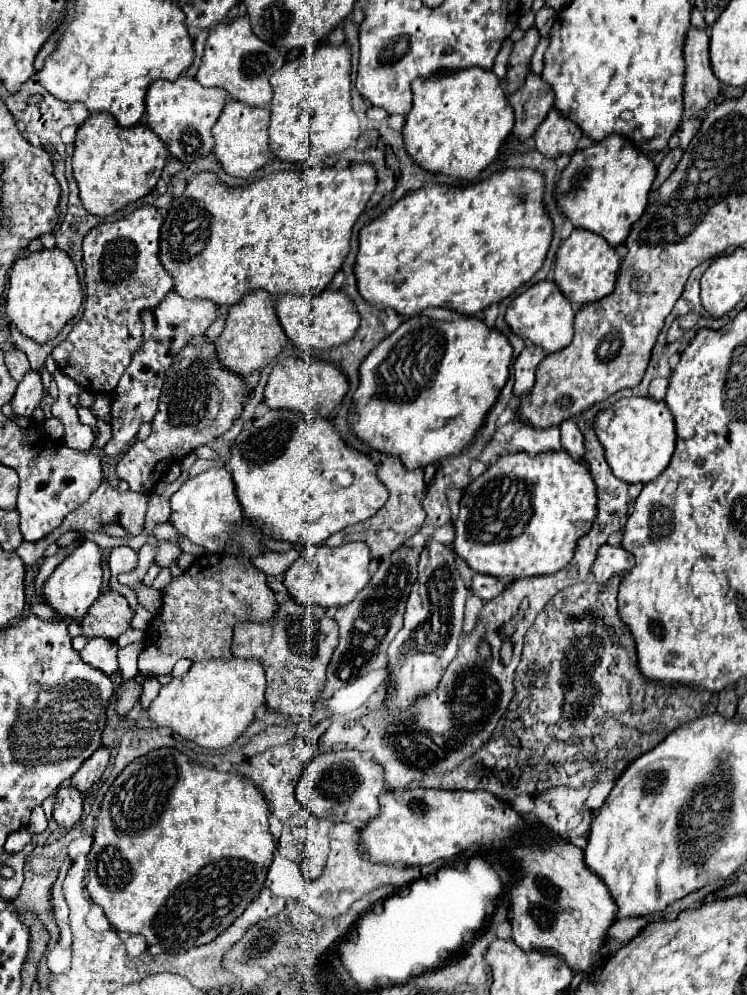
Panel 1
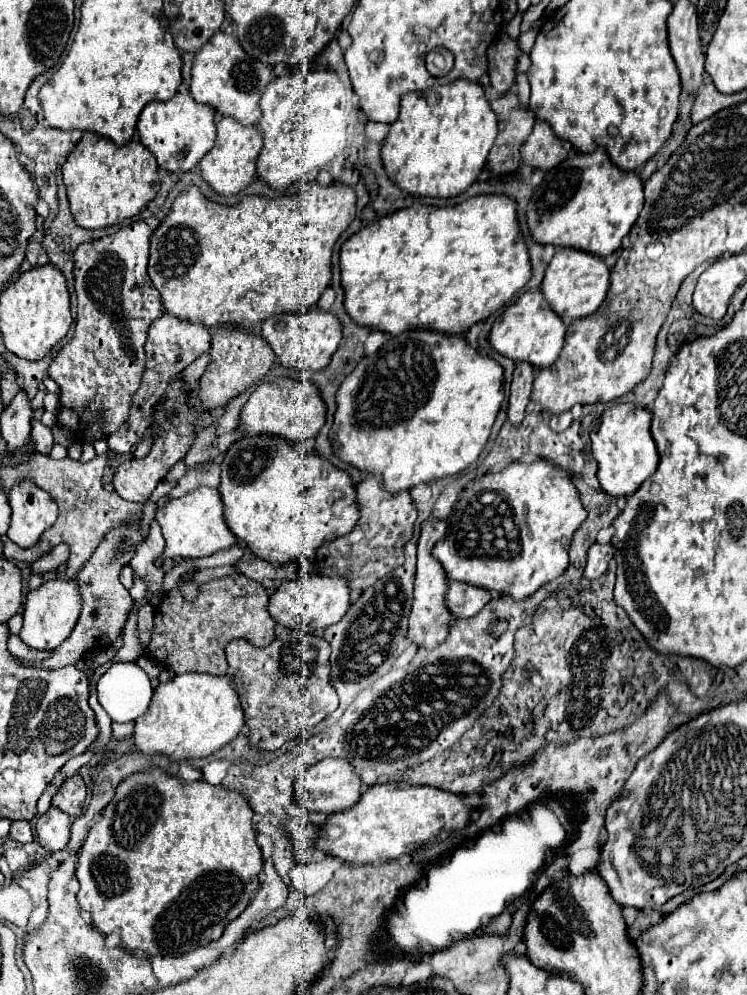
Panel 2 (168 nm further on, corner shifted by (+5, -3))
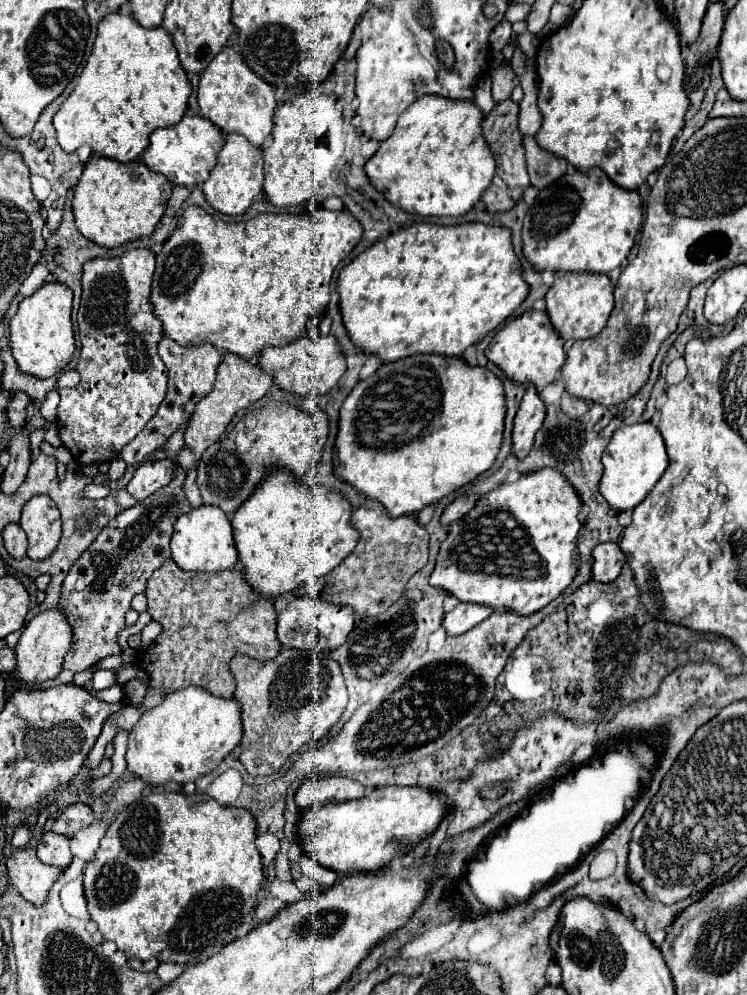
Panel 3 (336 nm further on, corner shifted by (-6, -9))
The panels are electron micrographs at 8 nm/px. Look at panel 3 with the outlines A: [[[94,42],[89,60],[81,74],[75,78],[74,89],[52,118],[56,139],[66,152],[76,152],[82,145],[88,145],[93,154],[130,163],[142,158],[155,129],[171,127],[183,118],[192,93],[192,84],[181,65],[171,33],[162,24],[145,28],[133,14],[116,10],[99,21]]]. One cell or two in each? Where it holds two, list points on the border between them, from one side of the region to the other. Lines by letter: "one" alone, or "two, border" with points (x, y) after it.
A: one

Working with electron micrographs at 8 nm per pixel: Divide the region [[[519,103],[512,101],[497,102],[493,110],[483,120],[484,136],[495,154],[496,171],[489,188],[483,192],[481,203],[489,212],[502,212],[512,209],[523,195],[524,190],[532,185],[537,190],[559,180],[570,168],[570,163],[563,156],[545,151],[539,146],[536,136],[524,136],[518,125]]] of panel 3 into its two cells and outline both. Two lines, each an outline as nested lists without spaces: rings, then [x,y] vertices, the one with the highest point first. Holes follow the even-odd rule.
[[[512,101],[497,102],[493,110],[483,120],[484,136],[495,154],[496,171],[489,188],[483,192],[481,203],[489,212],[502,212],[512,209],[530,185],[527,171],[524,135],[518,125],[519,103]]]
[[[524,136],[523,143],[530,185],[533,188],[543,190],[562,175],[566,175],[570,163],[563,159],[563,156],[542,149],[536,136]]]

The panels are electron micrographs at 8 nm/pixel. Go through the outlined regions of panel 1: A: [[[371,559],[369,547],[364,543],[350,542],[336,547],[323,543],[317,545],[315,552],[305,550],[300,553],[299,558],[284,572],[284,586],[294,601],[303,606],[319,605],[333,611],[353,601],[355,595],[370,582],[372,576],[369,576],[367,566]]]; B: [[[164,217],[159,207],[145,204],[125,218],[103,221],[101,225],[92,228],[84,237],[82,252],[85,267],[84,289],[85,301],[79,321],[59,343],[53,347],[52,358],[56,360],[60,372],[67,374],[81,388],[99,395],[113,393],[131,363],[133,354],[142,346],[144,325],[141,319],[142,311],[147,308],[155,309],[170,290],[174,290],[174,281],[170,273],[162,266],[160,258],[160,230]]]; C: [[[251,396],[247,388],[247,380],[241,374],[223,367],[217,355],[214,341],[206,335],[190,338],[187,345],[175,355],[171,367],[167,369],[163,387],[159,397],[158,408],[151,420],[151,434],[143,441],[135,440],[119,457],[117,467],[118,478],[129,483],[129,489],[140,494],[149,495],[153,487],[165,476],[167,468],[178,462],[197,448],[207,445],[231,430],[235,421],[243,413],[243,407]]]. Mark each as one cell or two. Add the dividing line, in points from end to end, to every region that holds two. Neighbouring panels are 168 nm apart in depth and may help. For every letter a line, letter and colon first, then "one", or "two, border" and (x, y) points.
A: one
B: one
C: one

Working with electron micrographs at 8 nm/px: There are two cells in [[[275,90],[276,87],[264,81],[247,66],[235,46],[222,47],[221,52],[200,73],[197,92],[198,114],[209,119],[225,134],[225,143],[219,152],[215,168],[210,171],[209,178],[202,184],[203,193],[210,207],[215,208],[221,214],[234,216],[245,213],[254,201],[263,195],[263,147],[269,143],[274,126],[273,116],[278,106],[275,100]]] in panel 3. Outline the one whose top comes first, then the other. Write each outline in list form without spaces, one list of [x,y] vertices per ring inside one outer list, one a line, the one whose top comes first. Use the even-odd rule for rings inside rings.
[[[224,46],[200,73],[198,80],[198,114],[217,125],[223,133],[239,133],[250,143],[265,147],[273,130],[273,116],[278,106],[275,100],[276,87],[264,81],[245,63],[234,46]]]
[[[229,133],[224,138],[225,143],[219,152],[215,168],[210,171],[207,181],[203,182],[202,190],[210,207],[219,213],[240,215],[247,212],[254,201],[263,195],[263,147],[253,145],[239,133]]]

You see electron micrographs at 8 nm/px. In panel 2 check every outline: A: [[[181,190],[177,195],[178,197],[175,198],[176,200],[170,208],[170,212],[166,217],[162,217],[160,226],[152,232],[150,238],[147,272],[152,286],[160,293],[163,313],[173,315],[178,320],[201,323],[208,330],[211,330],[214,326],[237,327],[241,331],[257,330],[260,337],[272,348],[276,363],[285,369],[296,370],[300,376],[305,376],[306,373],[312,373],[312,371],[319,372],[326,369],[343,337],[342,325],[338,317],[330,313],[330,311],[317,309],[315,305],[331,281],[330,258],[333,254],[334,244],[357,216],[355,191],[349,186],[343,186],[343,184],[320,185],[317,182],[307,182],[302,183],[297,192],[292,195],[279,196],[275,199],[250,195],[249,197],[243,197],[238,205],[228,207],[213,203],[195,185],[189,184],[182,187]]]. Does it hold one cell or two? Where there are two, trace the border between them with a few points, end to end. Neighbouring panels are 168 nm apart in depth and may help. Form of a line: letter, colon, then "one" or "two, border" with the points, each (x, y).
A: two, border (314, 308), (301, 313), (279, 312), (272, 314), (257, 330)

